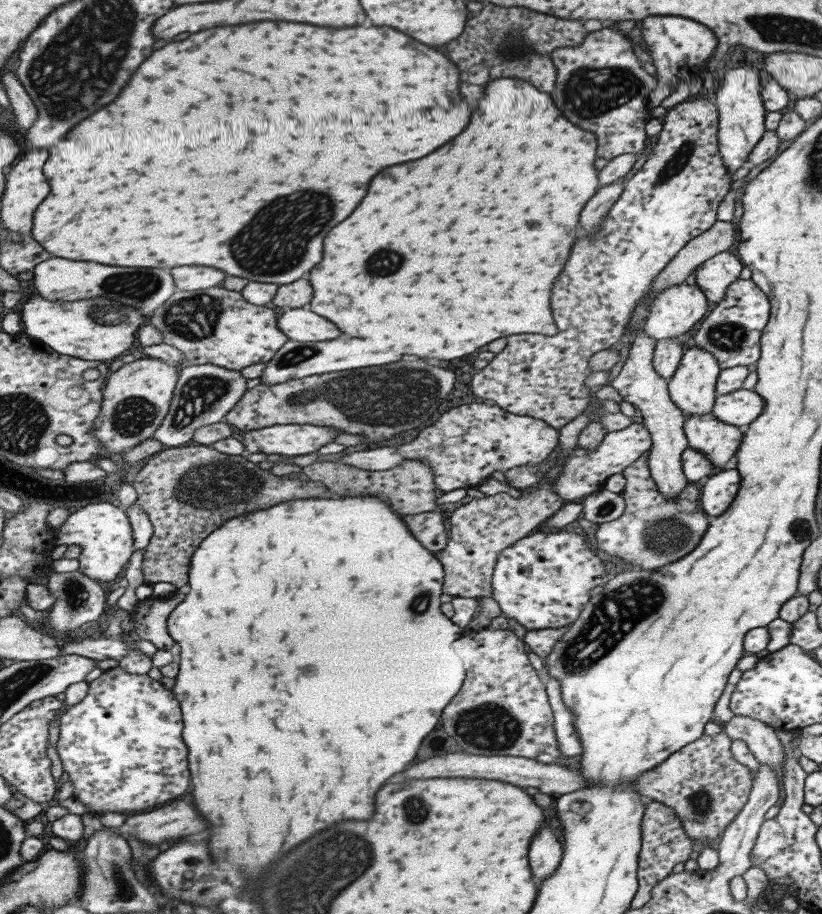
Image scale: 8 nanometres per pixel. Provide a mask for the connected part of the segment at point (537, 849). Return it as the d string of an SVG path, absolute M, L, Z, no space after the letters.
M545 826L541 828L529 844L529 868L537 882L551 876L553 870L559 866L562 849L551 830Z

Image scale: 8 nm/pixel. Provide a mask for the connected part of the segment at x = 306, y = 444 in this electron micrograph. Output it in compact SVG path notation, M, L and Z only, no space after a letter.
M279 424L242 432L241 443L247 452L261 452L263 455L303 456L333 442L333 438L339 432L341 432L339 429L310 424Z

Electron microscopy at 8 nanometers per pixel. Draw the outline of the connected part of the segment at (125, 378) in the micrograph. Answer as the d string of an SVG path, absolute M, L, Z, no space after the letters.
M137 354L132 362L123 363L110 373L102 387L100 413L90 433L100 442L101 452L109 454L131 450L138 442L149 438L168 411L178 375L176 366Z

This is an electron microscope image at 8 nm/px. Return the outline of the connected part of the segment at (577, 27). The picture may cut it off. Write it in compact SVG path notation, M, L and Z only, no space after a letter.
M485 4L483 10L475 18L467 20L463 32L455 40L445 44L445 54L447 54L447 58L451 58L451 62L455 62L457 70L459 70L459 82L461 82L459 92L467 98L469 108L475 108L481 96L479 96L479 84L471 84L471 78L477 78L475 72L471 76L471 70L477 68L479 63L487 70L489 80L495 80L495 78L519 78L521 81L531 82L541 92L551 92L553 84L555 84L556 68L553 66L550 54L557 48L577 46L580 42L583 42L585 35L599 31L601 26L604 26L604 24L600 20L581 20L580 18L567 20L566 18L557 18L555 15L535 12L525 7L499 8L496 5Z

